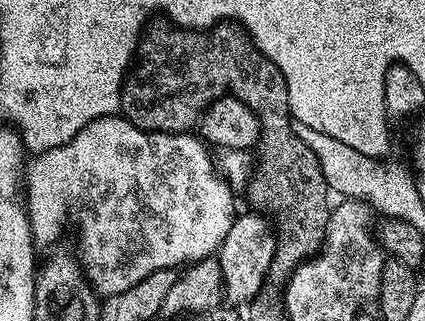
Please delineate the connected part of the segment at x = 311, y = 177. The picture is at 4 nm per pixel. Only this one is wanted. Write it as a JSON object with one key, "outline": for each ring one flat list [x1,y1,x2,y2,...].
{"outline":[[173,25,152,27,142,34,139,44,140,54,145,54,145,60,136,66,134,61,127,61,125,71,121,71,123,84,118,85,117,92,122,116,144,131,151,131,149,99,153,99,157,91,149,91,149,87,157,83,157,79,153,79,157,59,161,59,161,71,165,71,165,59,181,59,181,55,185,55,185,63,193,63,193,83,201,83,201,79,229,83,232,95,244,99,247,109,255,113,261,126,261,137,255,144,255,166,249,177,247,192,249,203,253,206,250,208,269,217,277,215,277,248,269,266,268,278,277,285,284,284,300,263,313,258,325,244,331,210,331,192,325,184,323,169,319,169,315,153,307,149,290,116,289,82,284,70,262,55,252,39,245,35,241,37,231,25,219,25,208,33,197,29,178,29]]}

